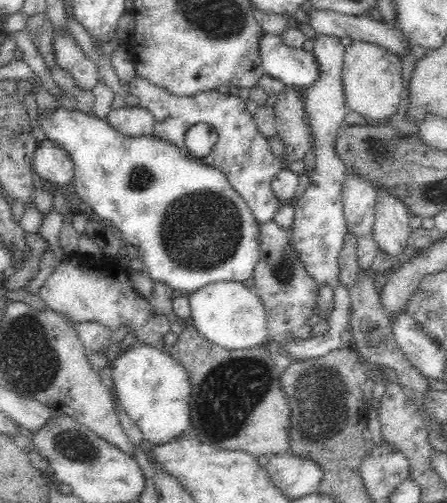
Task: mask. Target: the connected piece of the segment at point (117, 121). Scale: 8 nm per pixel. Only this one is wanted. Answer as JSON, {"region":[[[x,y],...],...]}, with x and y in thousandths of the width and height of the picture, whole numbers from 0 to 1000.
{"region":[[[275,211],[268,217],[251,217],[235,237],[248,254],[280,272],[306,272],[340,268],[345,237],[333,219],[306,211]]]}

